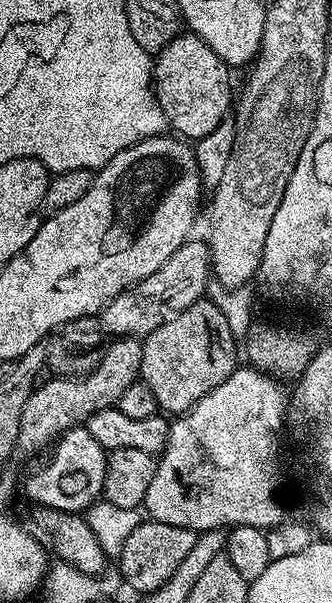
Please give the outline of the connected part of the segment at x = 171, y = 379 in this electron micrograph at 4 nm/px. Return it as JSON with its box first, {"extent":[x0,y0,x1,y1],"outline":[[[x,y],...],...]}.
{"extent":[140,297,238,417],"outline":[[[205,297],[190,305],[190,309],[182,309],[166,325],[158,325],[154,333],[143,336],[140,379],[150,385],[161,412],[173,411],[173,416],[179,417],[237,371],[236,347],[238,341],[230,333],[222,309]]]}

